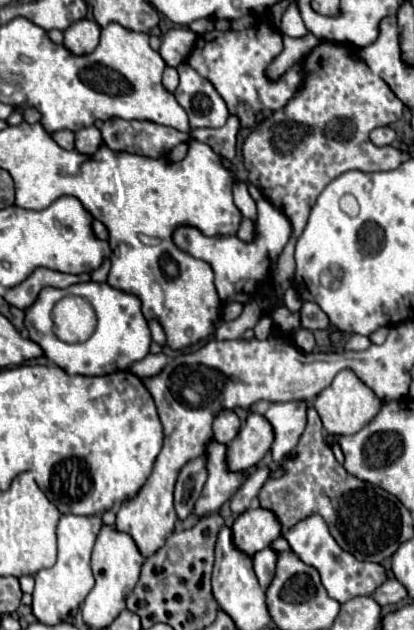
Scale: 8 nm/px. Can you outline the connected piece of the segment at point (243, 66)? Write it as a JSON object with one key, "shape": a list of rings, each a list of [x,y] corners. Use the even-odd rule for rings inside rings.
{"shape":[[[259,24],[247,30],[213,30],[195,42],[195,48],[189,56],[189,66],[215,86],[229,112],[239,118],[241,128],[251,128],[257,114],[275,112],[287,106],[287,102],[303,86],[303,62],[291,66],[279,80],[271,80],[267,76],[267,66],[281,54],[281,50],[281,32],[271,24]],[[241,104],[245,108],[241,108]]]}

